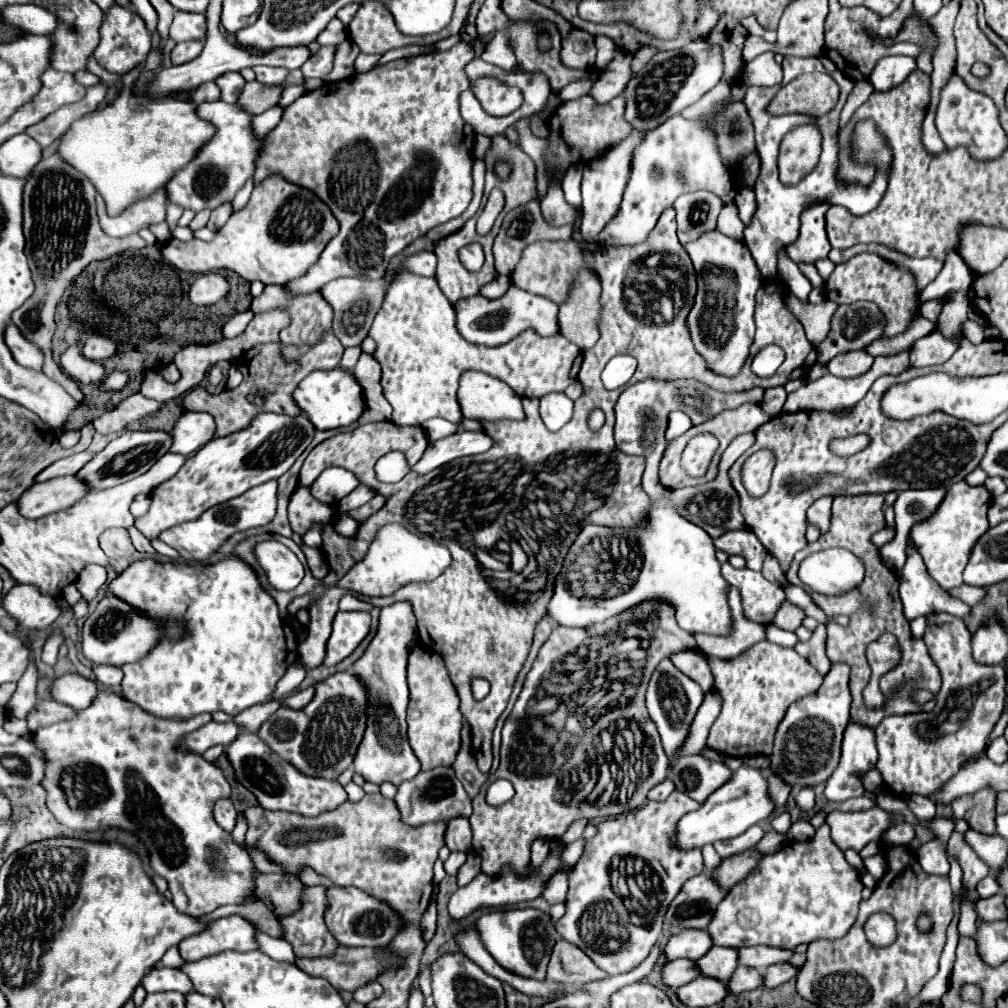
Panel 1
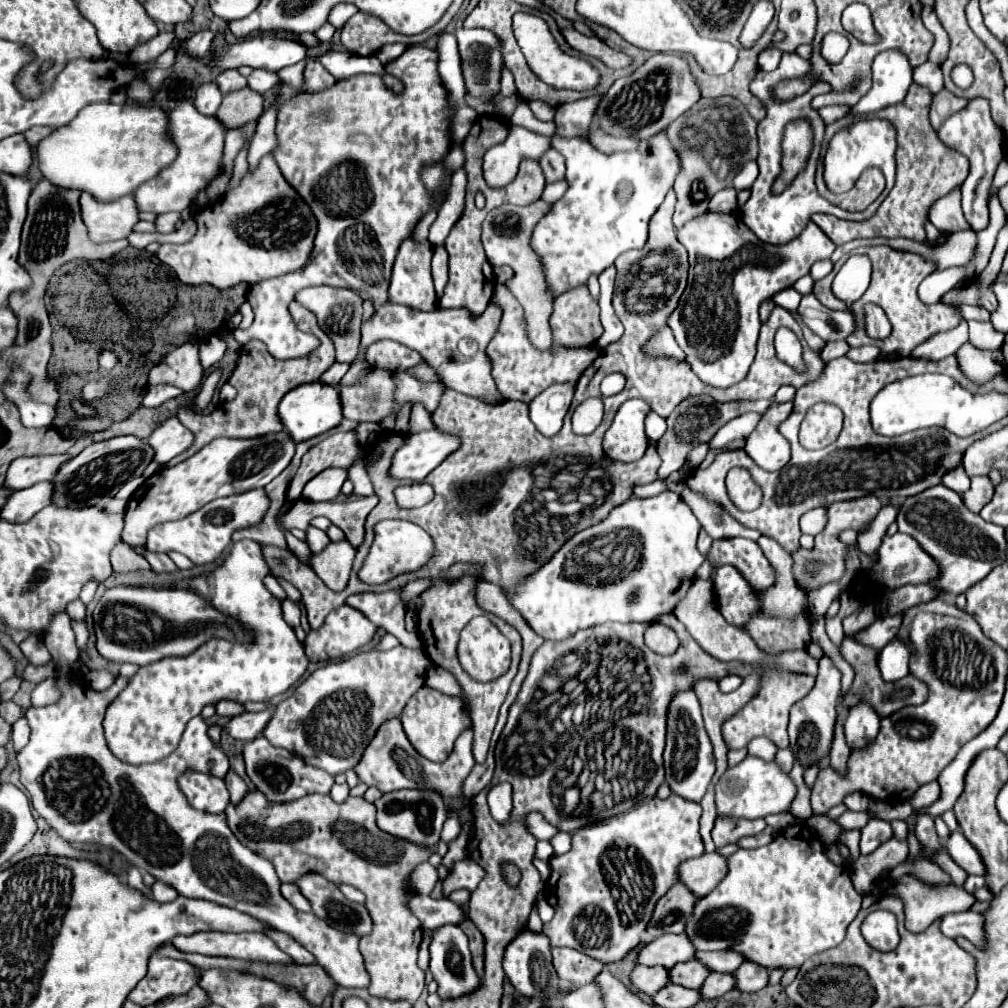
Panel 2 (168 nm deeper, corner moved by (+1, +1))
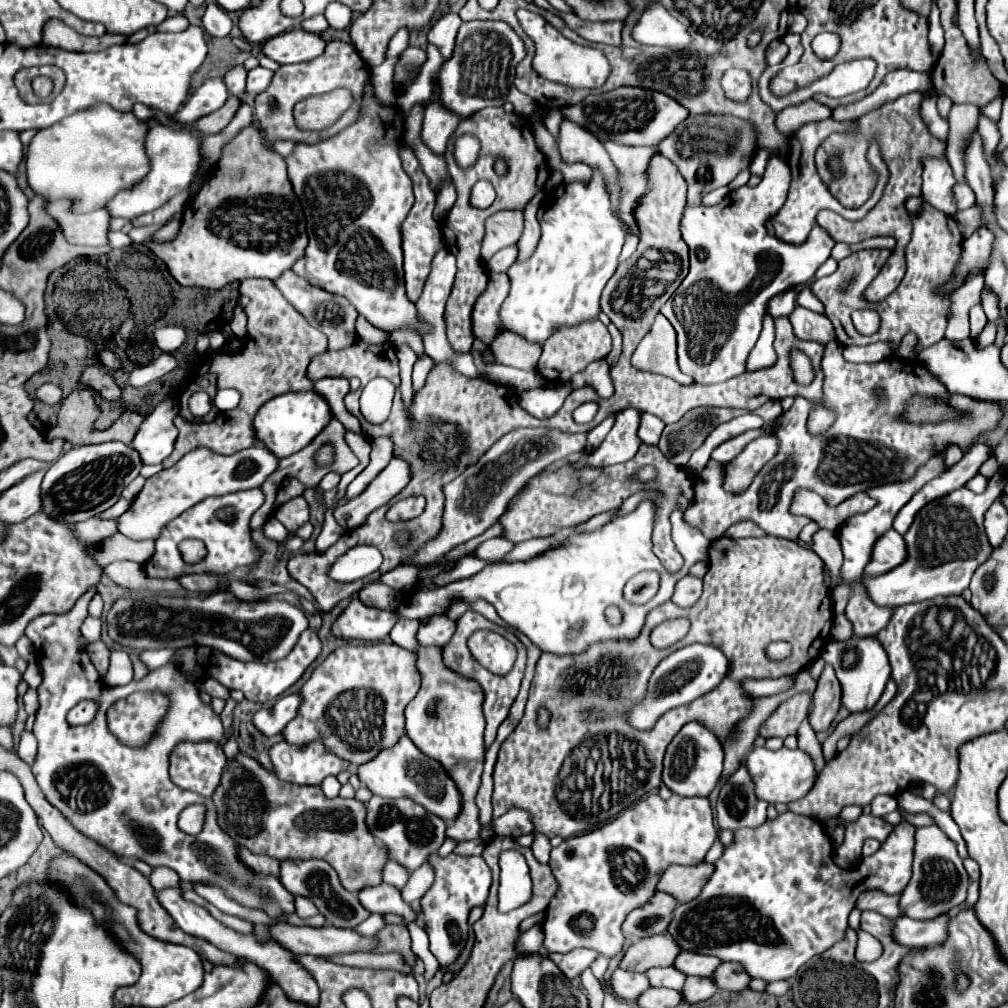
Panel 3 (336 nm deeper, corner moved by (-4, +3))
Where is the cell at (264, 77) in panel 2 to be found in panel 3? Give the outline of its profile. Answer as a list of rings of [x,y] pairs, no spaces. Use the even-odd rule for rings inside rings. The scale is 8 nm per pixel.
[[[256,66],[254,70],[248,72],[248,82],[246,82],[246,92],[248,94],[258,94],[262,92],[264,88],[268,88],[270,80],[272,80],[272,70],[268,68],[262,68],[262,66]]]

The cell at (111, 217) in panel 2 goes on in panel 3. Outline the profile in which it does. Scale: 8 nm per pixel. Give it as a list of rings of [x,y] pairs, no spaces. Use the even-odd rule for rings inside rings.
[[[60,200],[60,202],[48,202],[44,210],[50,214],[50,218],[56,220],[64,238],[70,244],[106,246],[110,216],[108,212],[104,212],[104,208],[86,214],[72,214],[68,212],[68,204]]]

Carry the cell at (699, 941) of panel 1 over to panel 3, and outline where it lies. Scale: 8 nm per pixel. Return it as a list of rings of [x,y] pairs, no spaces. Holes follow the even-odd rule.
[[[668,934],[648,936],[628,946],[620,962],[620,968],[630,972],[646,972],[648,968],[654,966],[672,966],[676,952],[680,952],[680,948],[672,944],[672,938]]]

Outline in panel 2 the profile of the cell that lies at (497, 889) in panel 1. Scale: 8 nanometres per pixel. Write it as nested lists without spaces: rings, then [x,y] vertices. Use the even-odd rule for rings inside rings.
[[[417,894],[417,898],[411,900],[411,910],[415,910],[415,916],[421,920],[423,928],[433,928],[433,930],[447,924],[457,926],[467,920],[467,910],[449,898],[433,900],[431,896]]]

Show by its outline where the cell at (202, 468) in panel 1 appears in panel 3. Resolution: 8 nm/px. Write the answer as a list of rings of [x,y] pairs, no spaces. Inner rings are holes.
[[[250,446],[232,456],[216,456],[206,448],[196,448],[186,454],[178,464],[162,470],[146,480],[142,492],[134,498],[132,506],[118,518],[118,532],[132,540],[156,540],[164,524],[198,504],[208,496],[222,496],[238,490],[258,488],[274,470],[278,458],[266,452],[264,446]]]

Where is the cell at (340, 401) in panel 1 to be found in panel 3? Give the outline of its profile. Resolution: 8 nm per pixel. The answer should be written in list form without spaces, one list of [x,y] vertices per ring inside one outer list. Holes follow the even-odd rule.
[[[314,390],[310,392],[290,392],[290,394],[280,394],[274,400],[268,400],[254,416],[252,428],[254,436],[258,442],[262,442],[274,456],[286,458],[298,450],[302,450],[306,444],[314,440],[316,434],[322,432],[322,428],[332,420],[330,410],[326,400],[316,394]]]

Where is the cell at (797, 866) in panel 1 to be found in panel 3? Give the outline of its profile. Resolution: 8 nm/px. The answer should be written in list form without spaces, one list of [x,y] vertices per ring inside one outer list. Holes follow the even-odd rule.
[[[782,812],[774,820],[766,820],[760,828],[738,828],[734,832],[734,842],[728,844],[724,848],[724,854],[716,860],[714,874],[710,876],[710,880],[702,888],[702,892],[694,900],[690,900],[686,904],[678,904],[674,908],[672,920],[668,924],[668,934],[676,940],[676,944],[682,950],[716,956],[722,962],[738,962],[738,964],[742,964],[744,970],[746,970],[746,974],[752,976],[752,978],[760,978],[764,982],[788,980],[788,978],[792,978],[798,972],[798,968],[806,960],[810,960],[812,956],[828,950],[830,946],[834,946],[836,942],[840,942],[844,938],[844,932],[848,928],[848,917],[852,908],[854,908],[854,902],[856,902],[858,894],[866,890],[866,868],[864,868],[864,872],[860,872],[858,868],[856,870],[842,870],[842,868],[838,868],[834,864],[832,852],[834,852],[834,846],[832,846],[830,838],[828,838],[828,834],[824,830],[824,824],[820,824],[818,820],[812,820],[808,816],[798,816],[798,814],[792,814],[792,812]]]

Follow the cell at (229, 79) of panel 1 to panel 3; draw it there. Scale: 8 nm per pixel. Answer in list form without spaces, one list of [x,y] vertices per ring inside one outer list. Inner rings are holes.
[[[234,66],[232,70],[226,72],[224,82],[226,82],[228,92],[230,92],[232,96],[242,98],[244,92],[246,92],[246,68],[244,68],[244,66]]]

